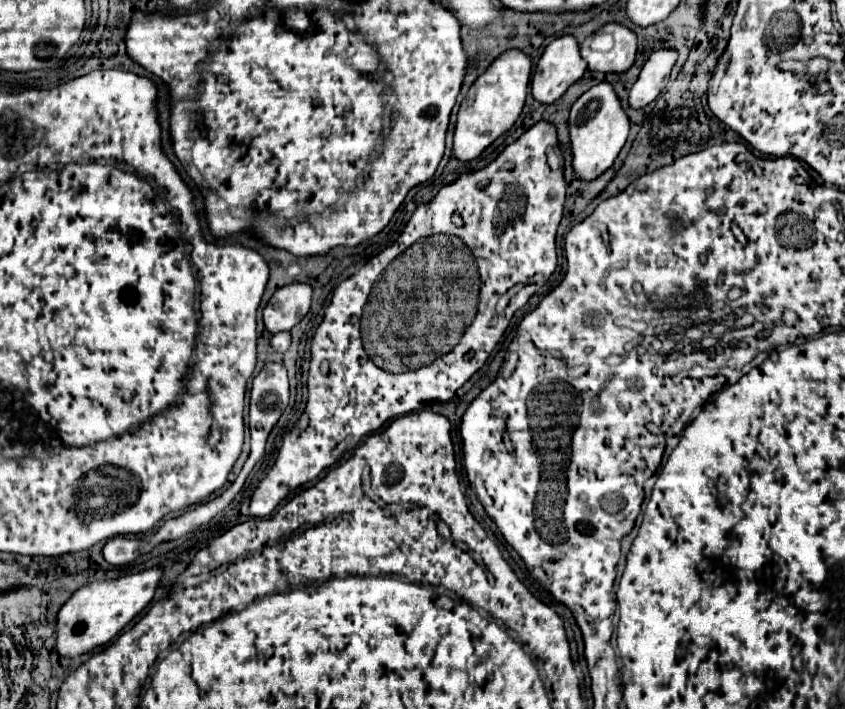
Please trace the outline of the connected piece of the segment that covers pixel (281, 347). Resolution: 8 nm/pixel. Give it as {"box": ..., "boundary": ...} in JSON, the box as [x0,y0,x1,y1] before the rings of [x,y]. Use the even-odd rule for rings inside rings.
{"box":[270,332,290,354],"boundary":[[[278,332],[278,334],[274,334],[272,336],[272,340],[270,340],[270,346],[272,346],[272,350],[274,352],[278,352],[278,354],[284,354],[286,350],[288,350],[288,346],[290,346],[290,334],[286,332]]]}

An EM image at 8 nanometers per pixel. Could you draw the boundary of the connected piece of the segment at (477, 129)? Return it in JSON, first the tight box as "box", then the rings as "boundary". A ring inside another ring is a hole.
{"box":[454,50,530,162],"boundary":[[[510,50],[504,52],[500,60],[494,60],[494,66],[490,66],[472,84],[458,112],[458,122],[454,130],[454,158],[458,158],[460,162],[470,162],[478,158],[496,138],[500,138],[514,126],[524,108],[530,70],[530,58],[526,54],[520,54],[518,50]]]}

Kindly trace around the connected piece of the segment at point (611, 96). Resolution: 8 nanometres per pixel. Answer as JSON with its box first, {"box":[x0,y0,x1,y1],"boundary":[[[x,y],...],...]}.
{"box":[568,82,630,182],"boundary":[[[608,82],[592,86],[584,92],[572,106],[568,118],[568,134],[570,134],[570,148],[572,148],[572,170],[574,176],[582,182],[596,180],[604,174],[620,154],[630,130],[630,120],[622,110],[618,96],[614,94]]]}

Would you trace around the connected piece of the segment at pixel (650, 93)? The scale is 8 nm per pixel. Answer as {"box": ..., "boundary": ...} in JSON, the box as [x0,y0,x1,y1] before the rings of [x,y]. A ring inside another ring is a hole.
{"box":[628,50,676,110],"boundary":[[[676,50],[652,52],[640,72],[640,78],[636,80],[636,84],[628,94],[628,106],[634,110],[640,110],[648,106],[652,100],[656,100],[658,94],[668,84],[674,62],[676,62]]]}

